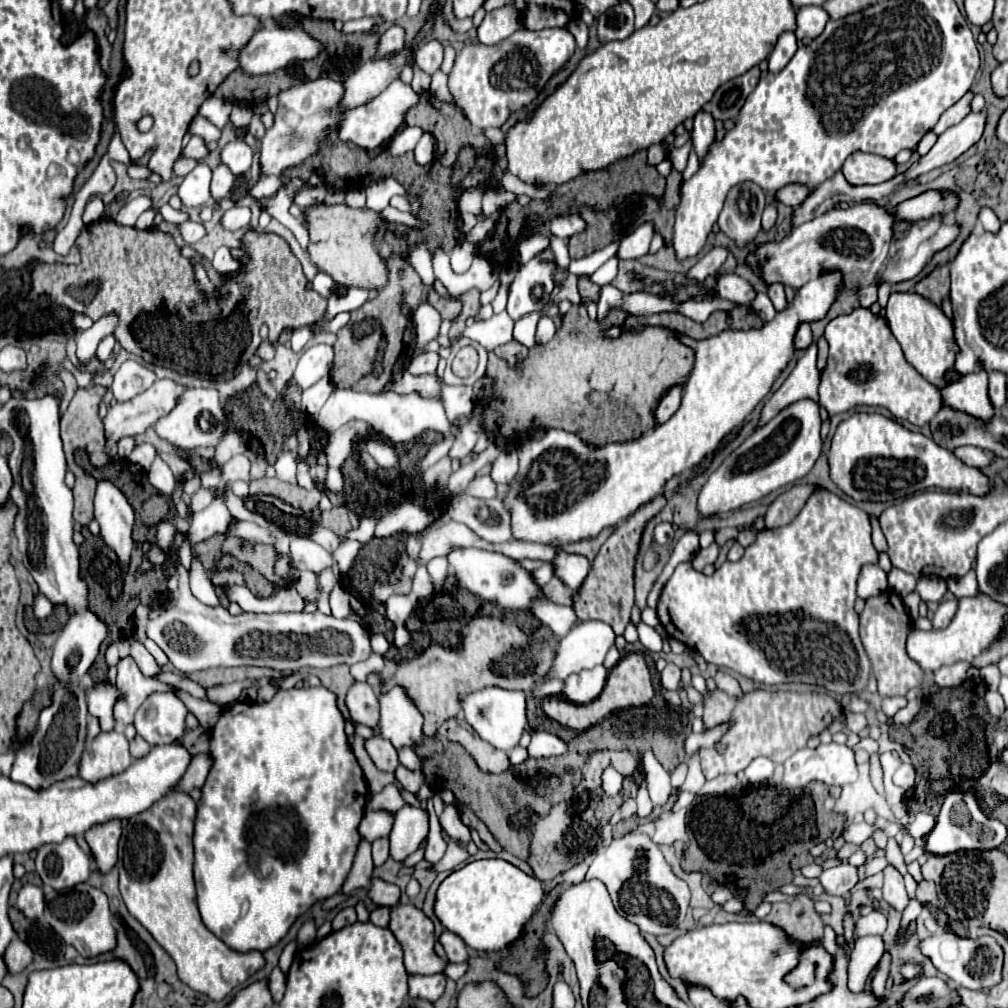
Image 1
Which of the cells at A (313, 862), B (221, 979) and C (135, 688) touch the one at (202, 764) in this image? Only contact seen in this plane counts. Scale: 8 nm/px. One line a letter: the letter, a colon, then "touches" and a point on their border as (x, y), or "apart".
A: touches (208, 770)
B: touches (181, 791)
C: apart

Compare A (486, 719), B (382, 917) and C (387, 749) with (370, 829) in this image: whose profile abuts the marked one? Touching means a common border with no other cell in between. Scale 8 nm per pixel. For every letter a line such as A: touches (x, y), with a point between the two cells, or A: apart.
A: apart
B: apart
C: apart

